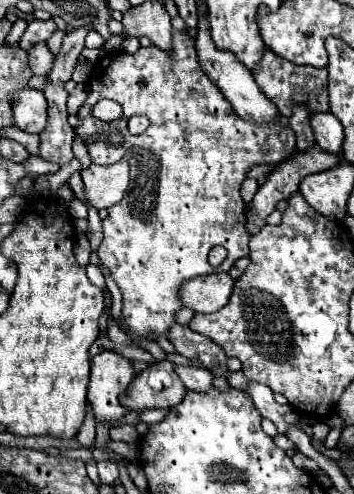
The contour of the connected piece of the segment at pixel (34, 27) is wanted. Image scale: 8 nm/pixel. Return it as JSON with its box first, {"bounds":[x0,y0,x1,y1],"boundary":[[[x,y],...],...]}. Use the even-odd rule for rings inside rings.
{"bounds":[20,20,58,50],"boundary":[[[32,20],[28,22],[28,28],[20,40],[20,46],[26,50],[26,46],[32,46],[36,42],[46,42],[54,32],[58,30],[58,26],[54,24],[54,20]]]}

